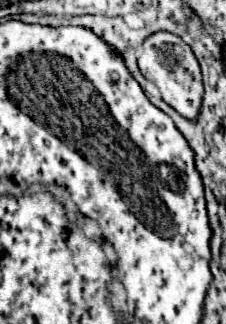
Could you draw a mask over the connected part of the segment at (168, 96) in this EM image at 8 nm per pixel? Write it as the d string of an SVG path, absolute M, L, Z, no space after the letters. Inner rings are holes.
M156 31L142 43L142 55L138 59L140 73L152 81L158 89L162 99L176 109L186 119L196 119L200 113L200 103L204 95L202 77L200 77L200 65L192 53L192 49L174 33L168 31Z

